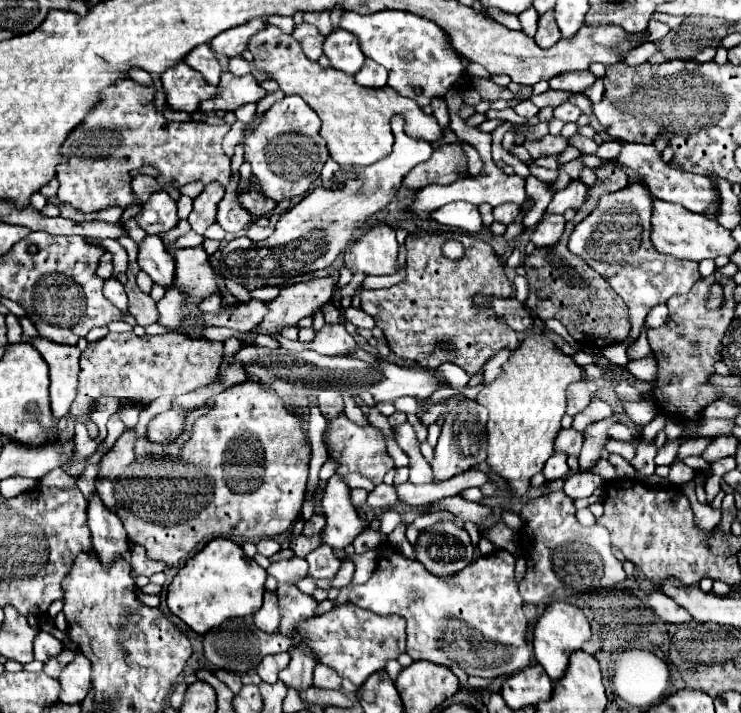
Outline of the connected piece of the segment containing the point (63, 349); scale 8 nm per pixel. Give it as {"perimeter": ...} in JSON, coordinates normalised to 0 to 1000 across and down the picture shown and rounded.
{"perimeter":[[[46,473],[40,484],[51,489],[67,515],[67,565],[73,585],[81,588],[89,582],[94,565],[103,557],[108,489],[97,484],[76,484],[59,473]]]}

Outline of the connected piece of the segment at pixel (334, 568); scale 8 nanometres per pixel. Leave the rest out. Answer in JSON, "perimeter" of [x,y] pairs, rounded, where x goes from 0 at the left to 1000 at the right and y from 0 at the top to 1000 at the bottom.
{"perimeter":[[[432,764],[426,773],[421,773],[413,781],[413,787],[418,792],[418,806],[426,812],[451,809],[462,792],[462,787],[448,776],[448,770],[443,764]]]}

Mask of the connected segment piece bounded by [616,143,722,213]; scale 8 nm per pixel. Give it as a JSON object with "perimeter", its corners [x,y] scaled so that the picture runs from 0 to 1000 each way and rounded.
{"perimeter":[[[856,201],[856,203],[842,203],[839,212],[834,215],[831,226],[837,226],[839,231],[848,231],[858,240],[864,240],[864,245],[869,248],[874,265],[880,265],[880,273],[891,276],[893,282],[904,282],[904,285],[915,285],[928,296],[937,299],[950,299],[955,293],[955,288],[966,288],[972,290],[974,282],[969,276],[969,268],[961,262],[961,254],[950,245],[937,245],[937,243],[926,243],[926,240],[915,240],[907,237],[904,231],[899,231],[893,226],[891,212],[883,203],[869,203],[869,201]]]}

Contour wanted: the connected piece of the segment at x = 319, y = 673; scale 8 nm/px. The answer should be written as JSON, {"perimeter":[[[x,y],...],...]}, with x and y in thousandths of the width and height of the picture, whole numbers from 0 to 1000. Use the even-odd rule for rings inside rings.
{"perimeter":[[[429,930],[424,938],[424,961],[435,966],[462,966],[462,952],[445,935]]]}

